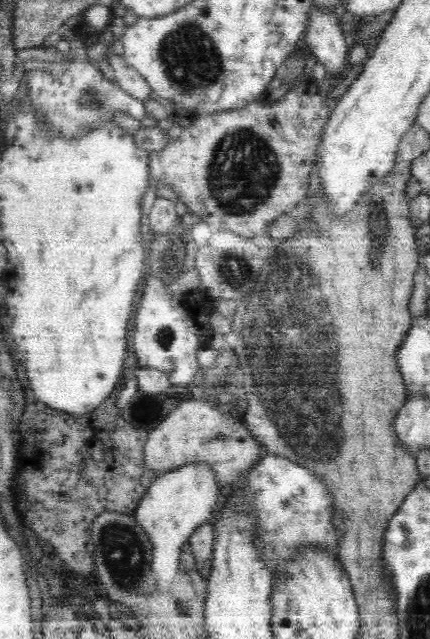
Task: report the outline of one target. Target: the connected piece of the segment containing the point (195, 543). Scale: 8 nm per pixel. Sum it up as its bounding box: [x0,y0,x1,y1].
[187,522,215,579]

